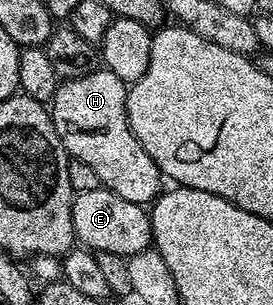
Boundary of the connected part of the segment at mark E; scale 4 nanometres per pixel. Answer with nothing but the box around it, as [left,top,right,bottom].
[72,187,152,259]

